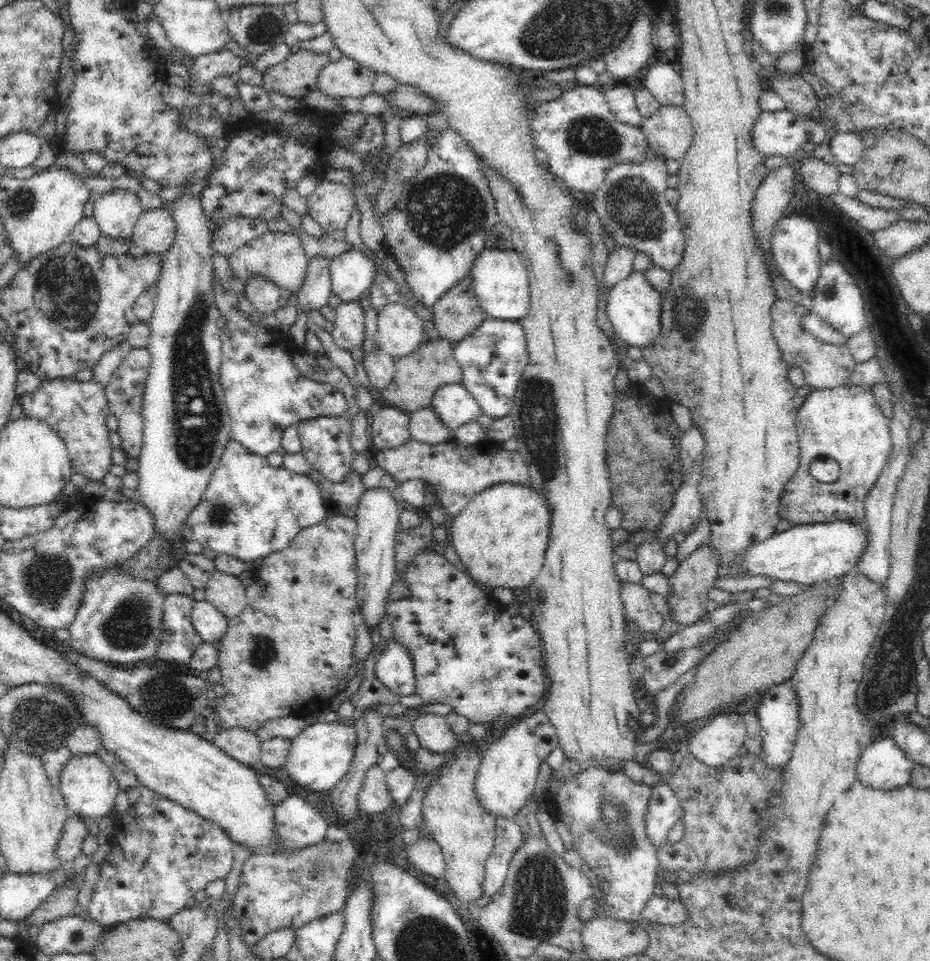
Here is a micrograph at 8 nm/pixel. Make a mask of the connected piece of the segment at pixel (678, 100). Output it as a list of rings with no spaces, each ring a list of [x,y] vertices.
[[[658,62],[650,66],[643,85],[661,105],[683,105],[683,81],[674,63]]]

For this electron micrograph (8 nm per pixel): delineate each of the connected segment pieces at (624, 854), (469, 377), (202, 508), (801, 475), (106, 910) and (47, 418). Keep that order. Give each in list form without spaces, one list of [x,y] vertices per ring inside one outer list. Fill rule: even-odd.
[[[594,765],[578,771],[573,777],[568,777],[562,782],[549,779],[548,786],[551,789],[547,790],[541,804],[547,807],[555,820],[556,830],[561,835],[565,848],[576,850],[578,856],[597,876],[596,882],[599,882],[603,894],[603,907],[600,907],[599,900],[596,900],[596,916],[622,921],[636,921],[641,918],[646,901],[654,895],[653,890],[657,886],[655,878],[659,870],[657,850],[646,835],[644,823],[652,787],[632,781],[624,771]]]
[[[486,318],[476,330],[452,344],[454,360],[462,371],[461,385],[493,419],[509,415],[514,406],[520,376],[529,361],[523,329],[520,321]]]
[[[230,439],[224,445],[220,464],[214,469],[200,502],[188,514],[181,535],[186,541],[199,542],[203,549],[217,552],[218,556],[226,554],[239,561],[253,563],[290,546],[299,530],[325,520],[326,510],[317,482],[308,475],[296,474],[284,466],[272,466],[267,457],[258,456]]]
[[[842,384],[836,388],[813,389],[798,409],[799,467],[779,496],[780,519],[794,526],[847,521],[866,523],[864,498],[880,476],[892,452],[892,439],[884,413],[867,388]],[[832,458],[839,464],[836,482],[817,481],[810,473],[813,460]]]
[[[144,787],[142,797],[120,817],[113,834],[108,834],[111,846],[103,863],[99,865],[99,879],[88,903],[88,917],[102,925],[116,925],[132,919],[156,918],[168,920],[184,909],[187,901],[198,890],[205,889],[209,882],[226,878],[233,867],[233,842],[228,832],[218,824],[204,819],[160,796],[155,790]]]
[[[123,340],[113,346],[112,350],[106,351],[93,366],[93,377],[87,382],[78,381],[75,377],[53,378],[43,380],[39,389],[31,393],[17,395],[16,399],[22,408],[23,416],[32,420],[43,420],[55,430],[66,445],[72,472],[84,475],[88,481],[102,481],[113,464],[110,459],[113,448],[108,439],[109,428],[106,426],[106,417],[110,412],[105,388],[114,371],[132,349],[132,345]]]

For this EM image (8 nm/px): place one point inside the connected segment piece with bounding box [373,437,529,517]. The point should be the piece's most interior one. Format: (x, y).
(458, 472)

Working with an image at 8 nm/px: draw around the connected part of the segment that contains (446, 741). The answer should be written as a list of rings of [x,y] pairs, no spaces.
[[[420,714],[413,722],[413,730],[419,738],[422,747],[432,752],[447,753],[455,748],[459,742],[444,715]]]

